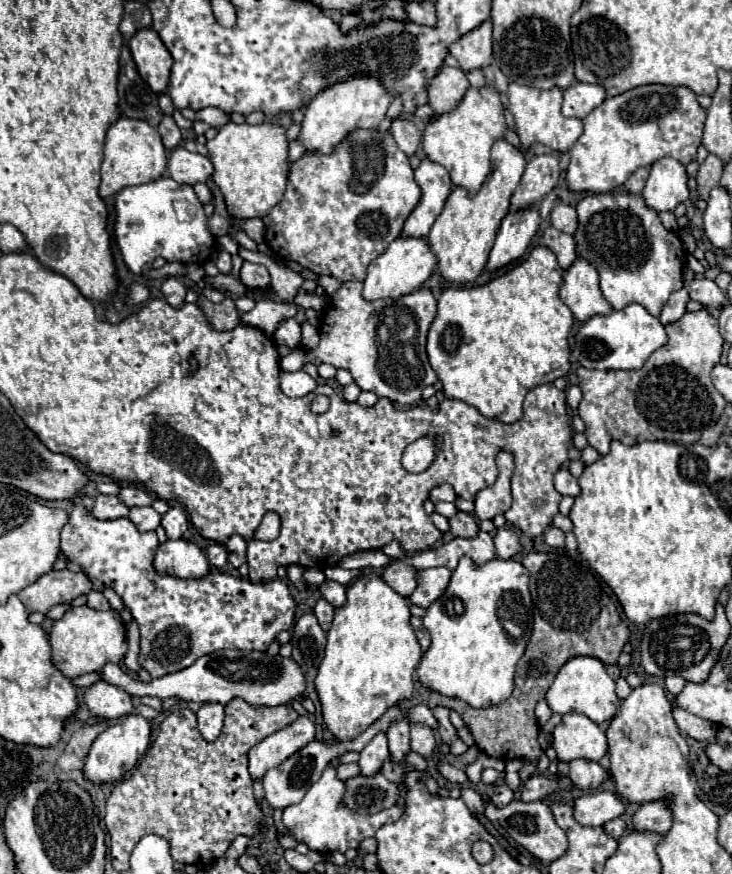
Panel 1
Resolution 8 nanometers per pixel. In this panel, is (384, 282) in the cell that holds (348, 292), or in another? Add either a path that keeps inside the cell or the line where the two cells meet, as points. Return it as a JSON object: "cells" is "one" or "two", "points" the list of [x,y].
{"cells":"two","points":[[363,282],[362,296],[367,301],[386,298],[398,299],[403,295],[408,295],[422,288]]}

